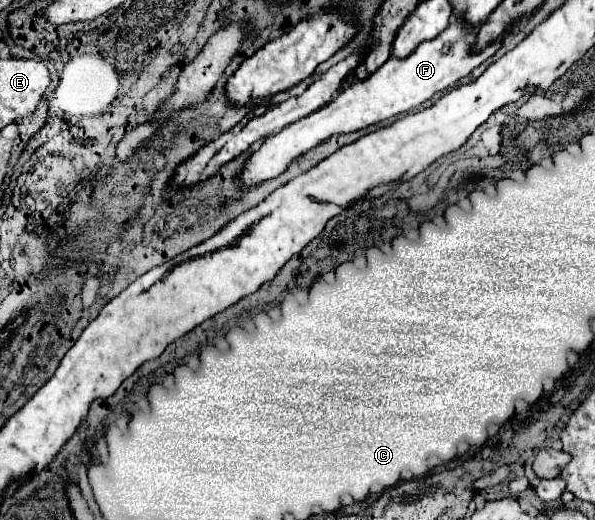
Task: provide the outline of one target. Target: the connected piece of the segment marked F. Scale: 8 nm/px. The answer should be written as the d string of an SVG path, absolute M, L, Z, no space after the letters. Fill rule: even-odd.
M455 19L435 39L423 41L419 45L419 49L415 49L409 57L397 59L391 55L375 73L371 73L367 79L355 81L347 89L339 91L339 95L331 103L321 107L319 111L287 125L281 133L267 137L263 141L263 145L247 159L245 169L239 175L243 189L247 191L247 189L255 187L257 183L277 177L279 173L283 173L283 169L287 169L287 165L295 157L313 149L327 137L339 135L339 133L353 133L353 131L365 129L369 125L381 123L389 117L395 117L399 113L405 113L413 107L419 107L421 103L431 99L435 93L445 91L447 87L455 85L459 79L467 77L485 59L495 55L505 39L505 37L499 37L497 41L491 41L485 49L473 51L471 45L475 41L477 31L479 31L479 27L471 27L471 25L465 25L463 19ZM469 39L471 39L471 43L469 43Z

